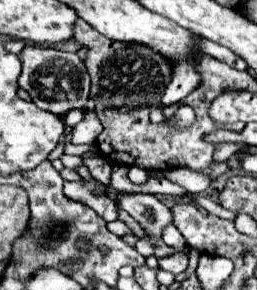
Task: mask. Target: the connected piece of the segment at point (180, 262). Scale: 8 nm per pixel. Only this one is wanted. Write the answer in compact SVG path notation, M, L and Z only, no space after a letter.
M178 252L172 256L160 258L160 268L166 272L172 272L172 274L180 274L188 268L188 256L184 252Z

